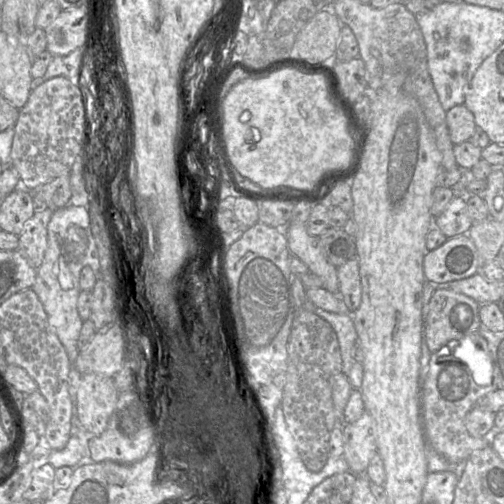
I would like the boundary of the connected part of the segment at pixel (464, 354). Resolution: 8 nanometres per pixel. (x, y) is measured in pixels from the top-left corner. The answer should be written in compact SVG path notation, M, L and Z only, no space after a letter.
M466 336L459 340L452 355L469 368L476 384L480 386L492 384L493 365L491 357L479 348L471 337Z

